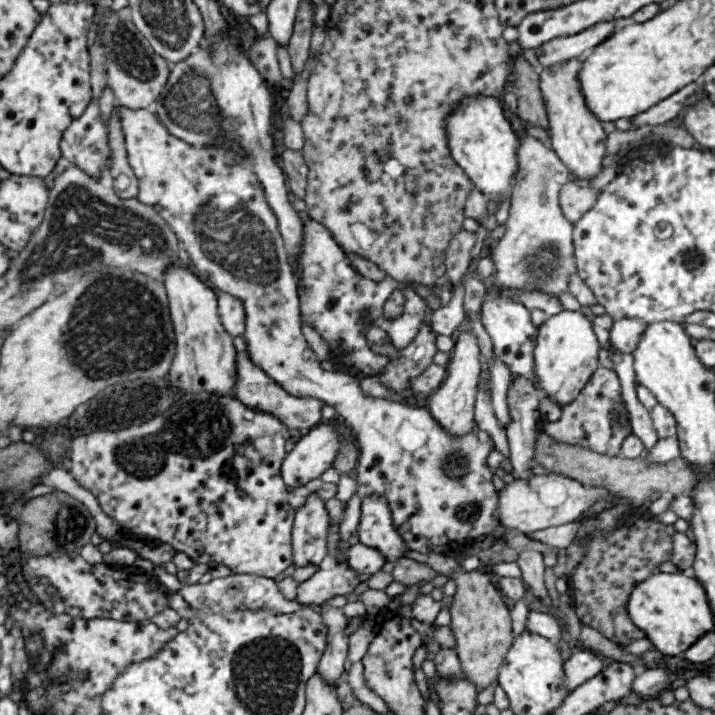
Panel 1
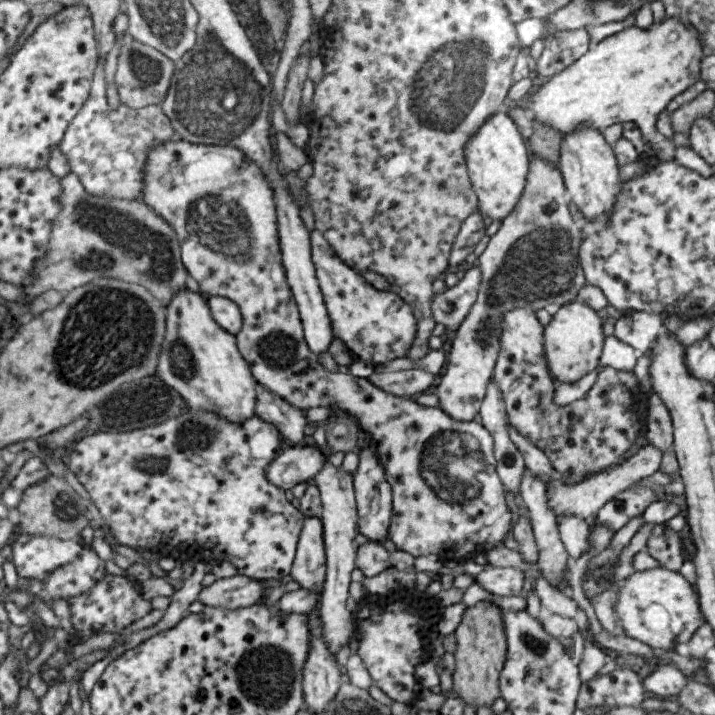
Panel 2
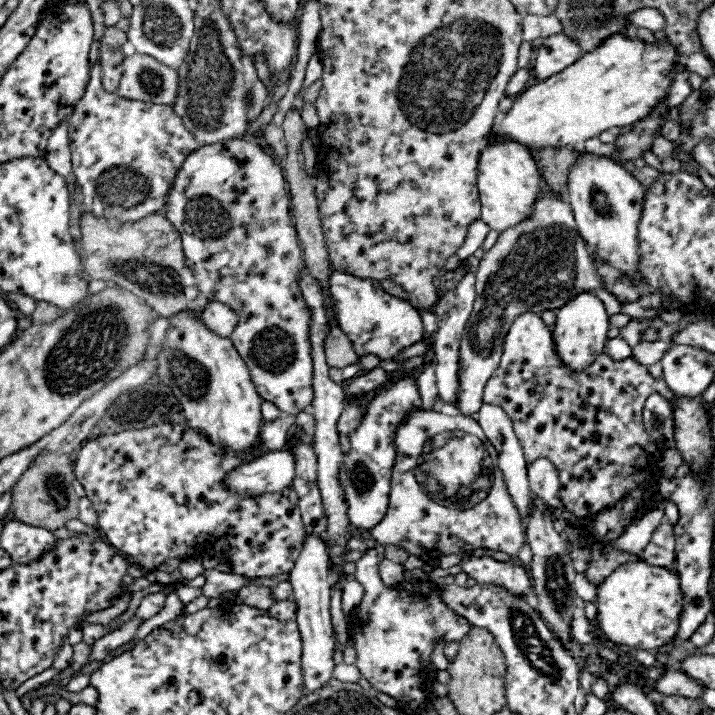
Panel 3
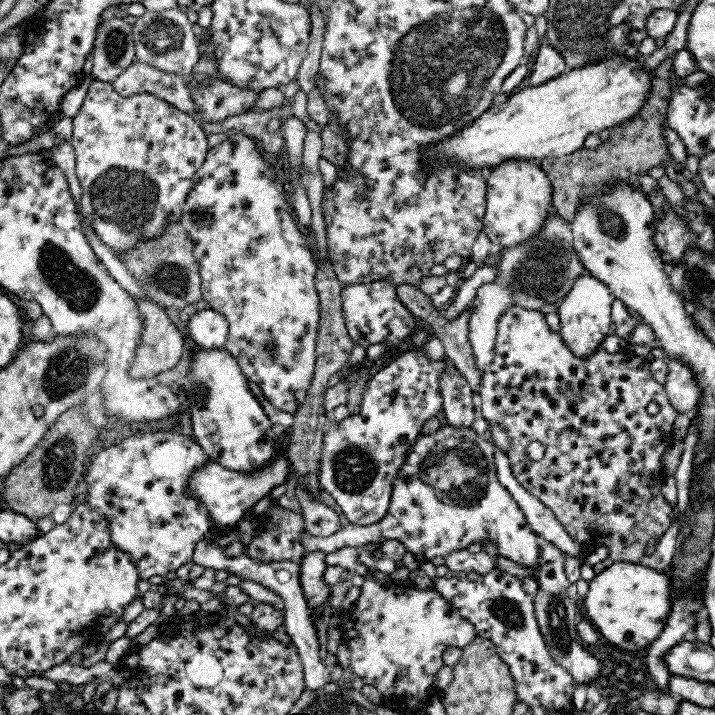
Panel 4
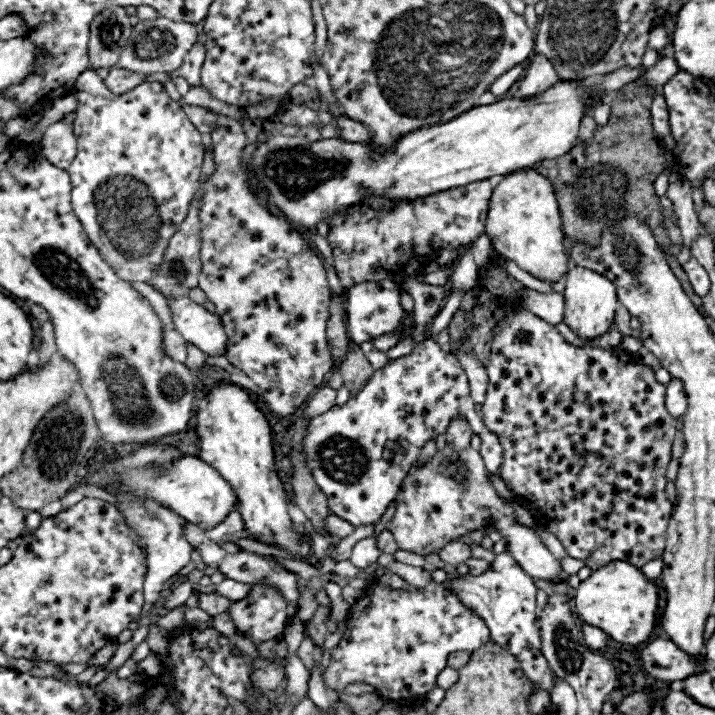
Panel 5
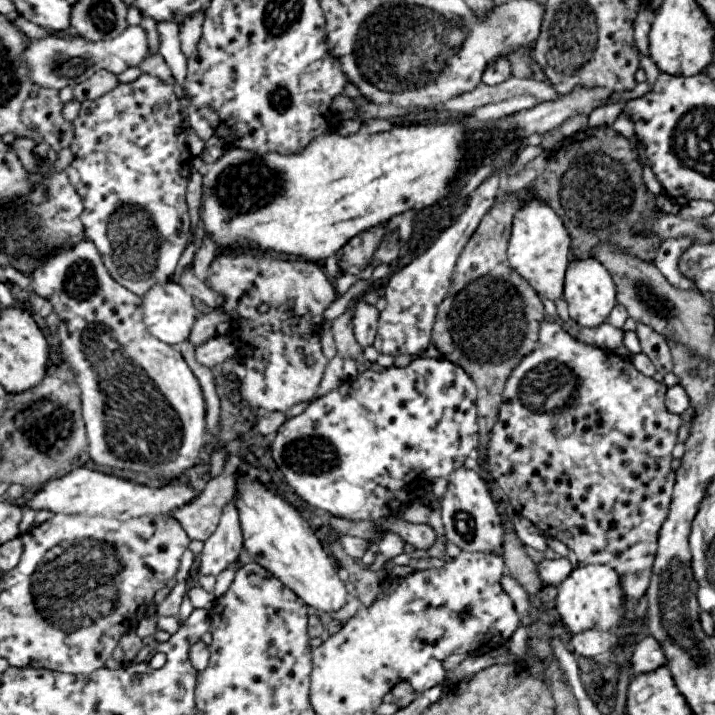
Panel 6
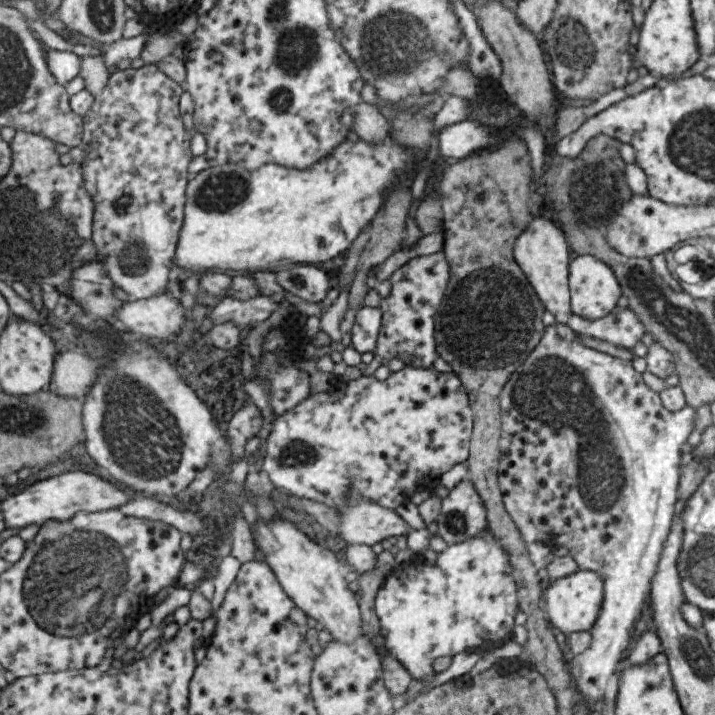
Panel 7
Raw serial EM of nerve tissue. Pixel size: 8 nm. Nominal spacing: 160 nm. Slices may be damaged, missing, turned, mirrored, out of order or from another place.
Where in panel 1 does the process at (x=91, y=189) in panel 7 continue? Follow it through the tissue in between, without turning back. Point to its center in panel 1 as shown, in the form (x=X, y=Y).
(x=84, y=144)

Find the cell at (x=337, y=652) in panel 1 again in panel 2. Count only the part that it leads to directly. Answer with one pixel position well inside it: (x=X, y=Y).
(x=338, y=508)

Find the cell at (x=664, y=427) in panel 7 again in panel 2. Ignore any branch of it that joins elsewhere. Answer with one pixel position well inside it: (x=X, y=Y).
(x=588, y=435)

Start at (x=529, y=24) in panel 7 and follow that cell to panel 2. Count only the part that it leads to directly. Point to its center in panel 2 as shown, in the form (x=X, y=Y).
(x=417, y=49)

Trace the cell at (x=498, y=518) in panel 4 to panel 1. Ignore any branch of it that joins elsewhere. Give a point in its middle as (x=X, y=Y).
(x=440, y=495)

